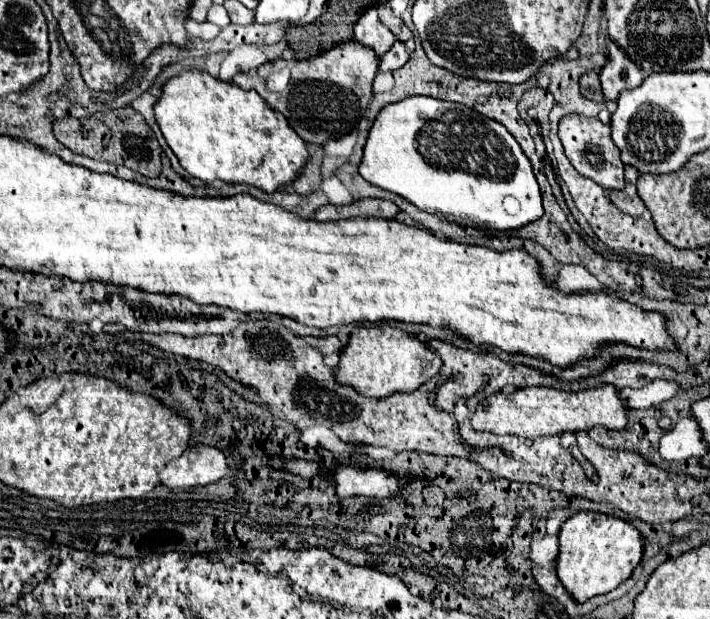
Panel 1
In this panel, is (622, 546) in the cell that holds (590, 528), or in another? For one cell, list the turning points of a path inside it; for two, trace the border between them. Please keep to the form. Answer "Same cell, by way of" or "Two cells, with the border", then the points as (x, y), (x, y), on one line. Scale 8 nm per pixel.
Same cell, by way of (604, 539)

